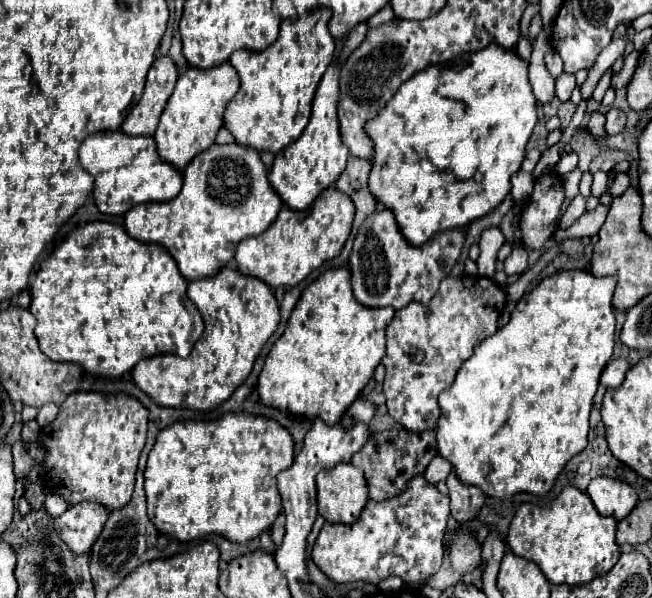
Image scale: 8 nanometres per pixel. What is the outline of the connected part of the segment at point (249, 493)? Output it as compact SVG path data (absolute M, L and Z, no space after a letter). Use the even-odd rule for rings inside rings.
M226 413L218 421L184 421L158 433L154 449L150 451L144 487L148 499L148 517L158 533L176 541L192 541L210 533L222 535L232 543L246 543L268 531L280 513L280 495L276 475L294 463L292 435L278 423L252 415ZM264 481L272 485L264 487Z

